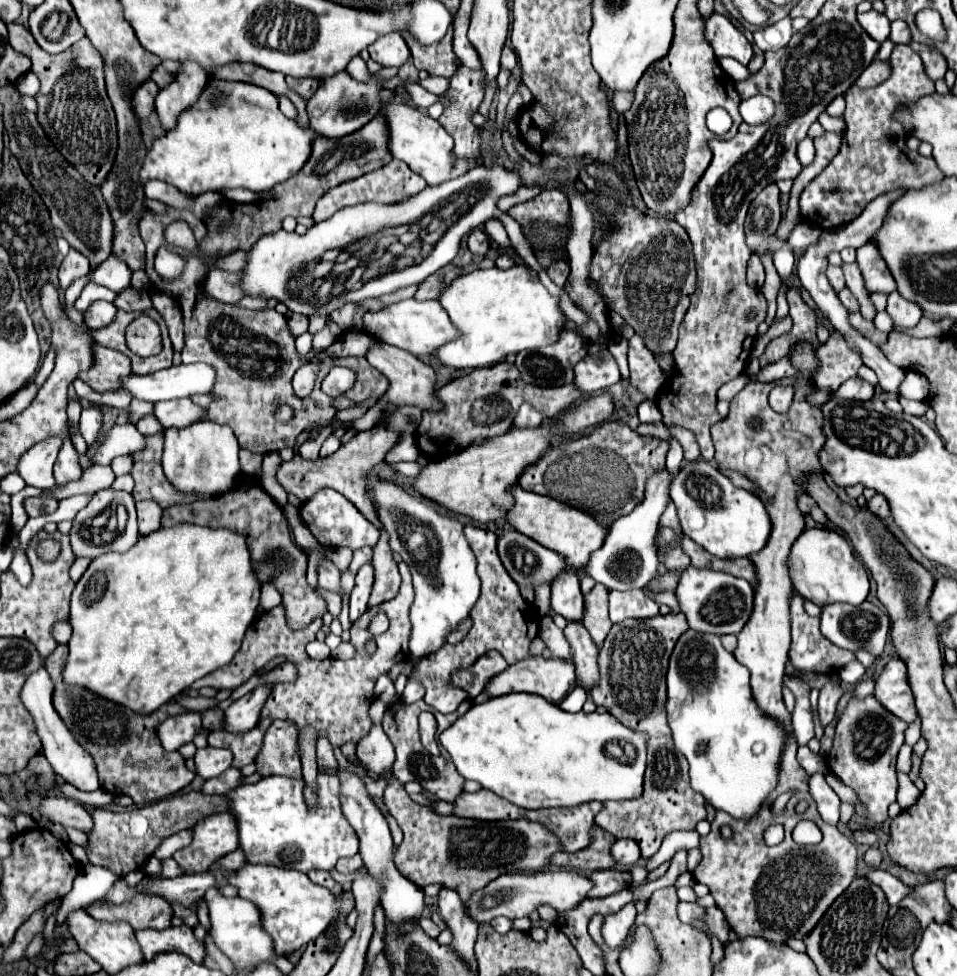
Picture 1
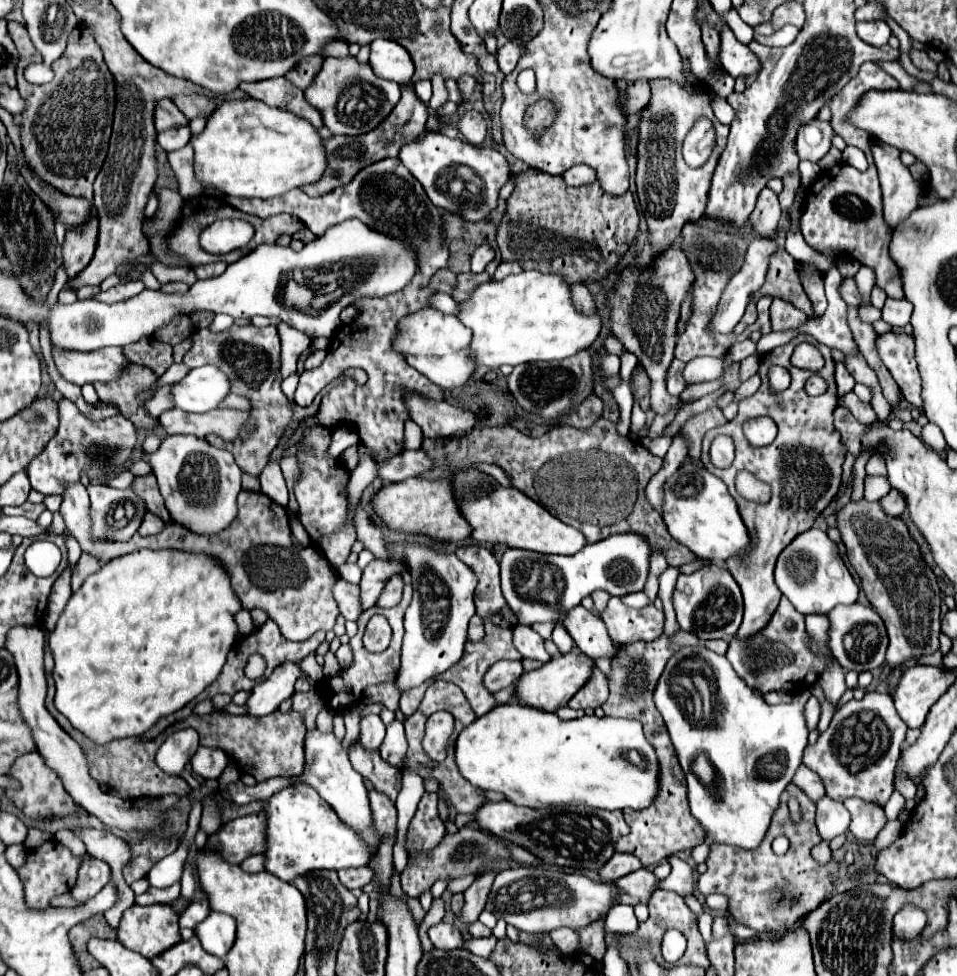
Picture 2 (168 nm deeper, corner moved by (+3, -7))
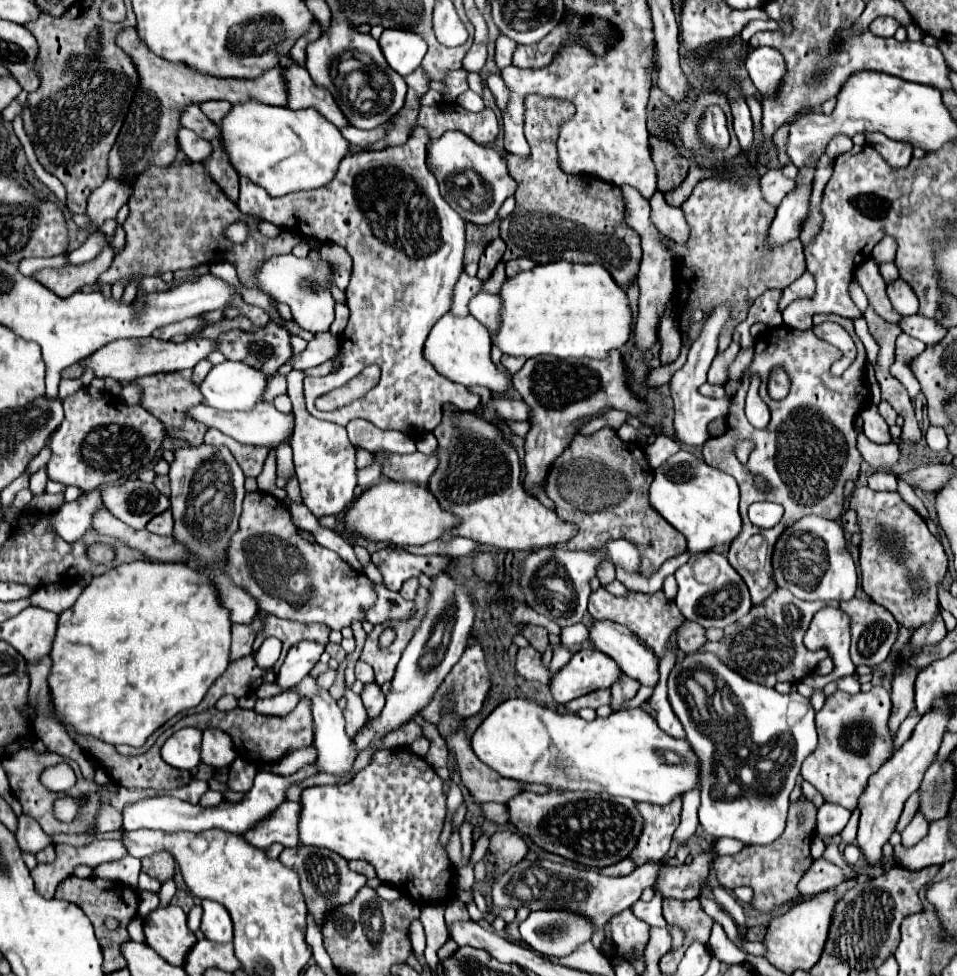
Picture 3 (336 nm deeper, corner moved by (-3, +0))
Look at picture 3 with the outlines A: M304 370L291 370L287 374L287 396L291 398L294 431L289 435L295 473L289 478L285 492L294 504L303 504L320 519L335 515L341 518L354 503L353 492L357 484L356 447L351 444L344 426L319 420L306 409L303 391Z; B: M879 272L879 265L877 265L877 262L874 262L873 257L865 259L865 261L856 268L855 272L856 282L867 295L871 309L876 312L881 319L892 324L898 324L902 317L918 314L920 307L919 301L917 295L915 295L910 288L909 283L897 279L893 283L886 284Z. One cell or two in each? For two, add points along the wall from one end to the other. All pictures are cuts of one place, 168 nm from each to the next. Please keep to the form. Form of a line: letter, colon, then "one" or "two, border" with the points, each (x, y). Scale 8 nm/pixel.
A: two, border (295, 472), (299, 488), (302, 503)
B: two, border (888, 284), (885, 287), (885, 291), (890, 304), (902, 316)

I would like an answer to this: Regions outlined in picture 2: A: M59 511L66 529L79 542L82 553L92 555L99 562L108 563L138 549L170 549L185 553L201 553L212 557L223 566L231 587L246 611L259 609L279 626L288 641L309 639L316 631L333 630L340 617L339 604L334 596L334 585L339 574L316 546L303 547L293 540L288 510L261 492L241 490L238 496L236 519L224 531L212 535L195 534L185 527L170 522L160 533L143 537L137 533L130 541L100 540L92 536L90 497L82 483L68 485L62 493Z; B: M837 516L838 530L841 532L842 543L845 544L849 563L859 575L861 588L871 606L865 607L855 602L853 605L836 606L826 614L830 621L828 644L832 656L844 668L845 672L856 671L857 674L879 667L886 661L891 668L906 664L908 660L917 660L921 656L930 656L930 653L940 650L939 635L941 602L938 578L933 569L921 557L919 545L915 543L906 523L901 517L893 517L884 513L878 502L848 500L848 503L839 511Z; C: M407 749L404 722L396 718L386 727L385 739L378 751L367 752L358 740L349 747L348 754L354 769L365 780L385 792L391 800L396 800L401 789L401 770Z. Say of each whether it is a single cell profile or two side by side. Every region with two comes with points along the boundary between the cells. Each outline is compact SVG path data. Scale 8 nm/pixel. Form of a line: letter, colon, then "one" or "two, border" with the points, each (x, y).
A: one
B: two, border (871, 605), (882, 620), (887, 633), (886, 660)
C: two, border (378, 751), (379, 755), (386, 762), (400, 771)

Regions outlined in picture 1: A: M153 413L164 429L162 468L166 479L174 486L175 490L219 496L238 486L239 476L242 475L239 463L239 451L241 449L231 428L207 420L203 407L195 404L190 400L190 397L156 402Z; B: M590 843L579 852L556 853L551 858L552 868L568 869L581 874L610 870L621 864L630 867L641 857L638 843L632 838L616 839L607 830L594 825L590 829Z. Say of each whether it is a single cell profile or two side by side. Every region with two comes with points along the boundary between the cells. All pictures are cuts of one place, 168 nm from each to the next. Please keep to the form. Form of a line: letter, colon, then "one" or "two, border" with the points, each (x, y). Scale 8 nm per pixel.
A: two, border (205, 418), (193, 421), (183, 427), (172, 426), (164, 430)
B: two, border (616, 839), (610, 847), (610, 853), (618, 863)

